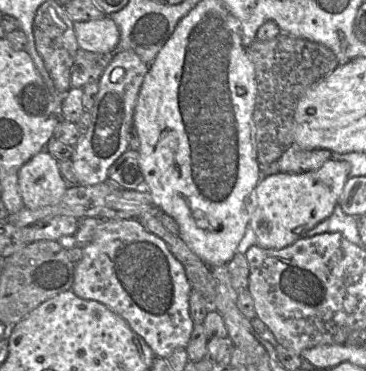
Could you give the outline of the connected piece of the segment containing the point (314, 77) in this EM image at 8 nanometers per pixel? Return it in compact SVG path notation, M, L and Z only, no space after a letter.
M284 32L267 41L255 39L247 48L254 64L256 104L255 141L260 171L276 162L294 144L293 122L297 106L306 92L330 75L339 62L327 46Z

